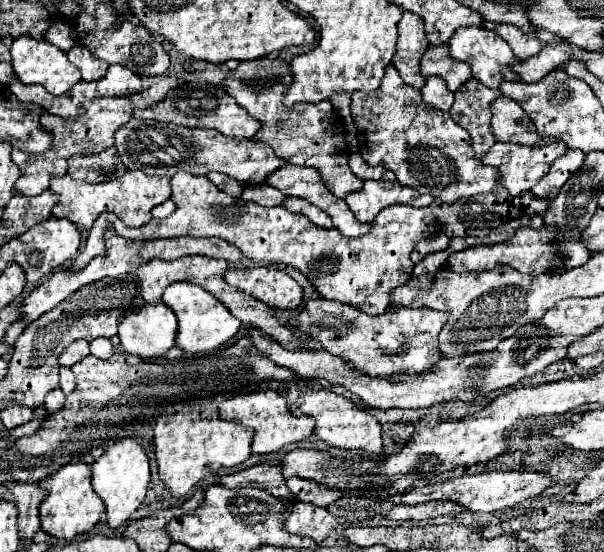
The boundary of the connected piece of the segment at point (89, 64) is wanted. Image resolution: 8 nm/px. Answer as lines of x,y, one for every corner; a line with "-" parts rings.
75,44
75,46
67,52
67,56
69,56
69,62
75,64
75,66
81,70
81,74
83,74
81,80
83,80
83,82
101,80
101,76
105,76
107,68
109,68
109,64
105,64
105,60
93,56
83,44

